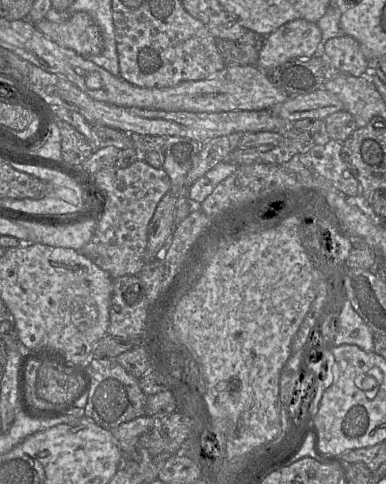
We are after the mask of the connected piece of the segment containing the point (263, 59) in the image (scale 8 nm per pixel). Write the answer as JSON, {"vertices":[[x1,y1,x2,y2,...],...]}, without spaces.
{"vertices":[[296,19,265,36,256,66,264,72,289,62,312,58,321,41,317,23]]}

